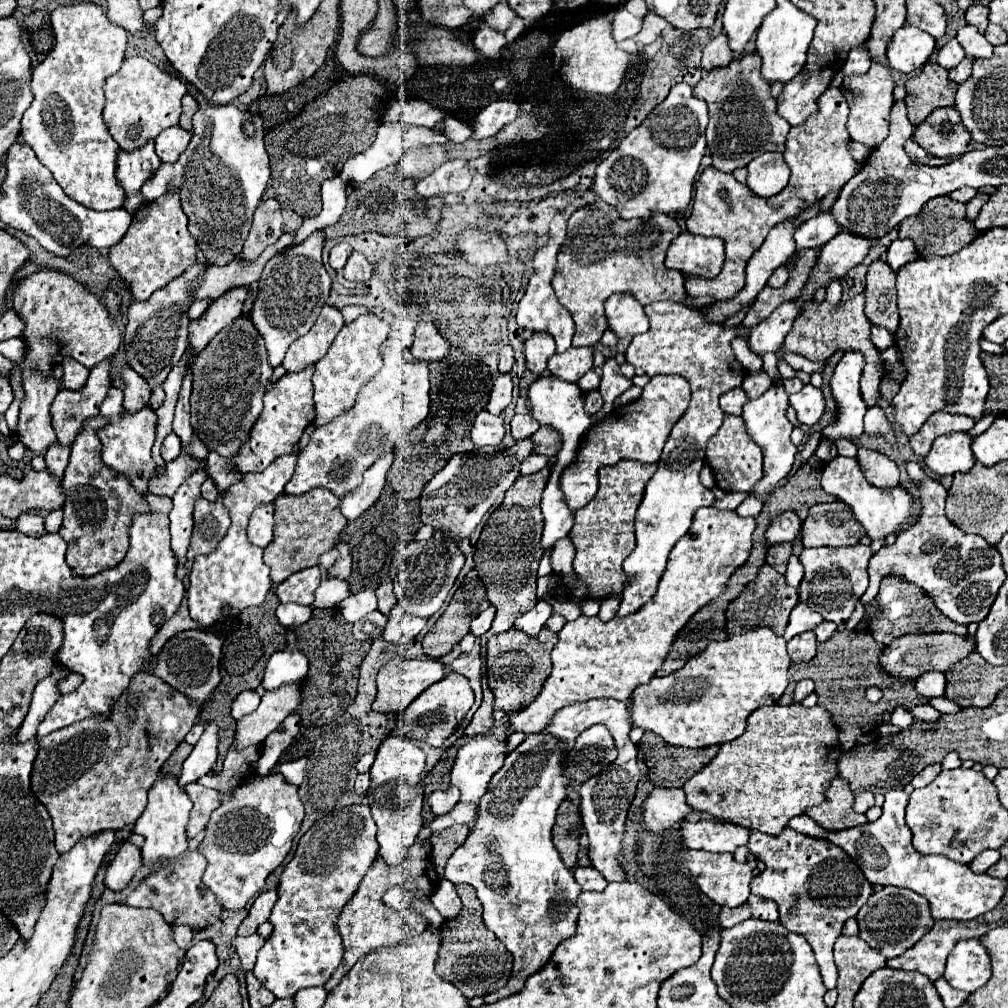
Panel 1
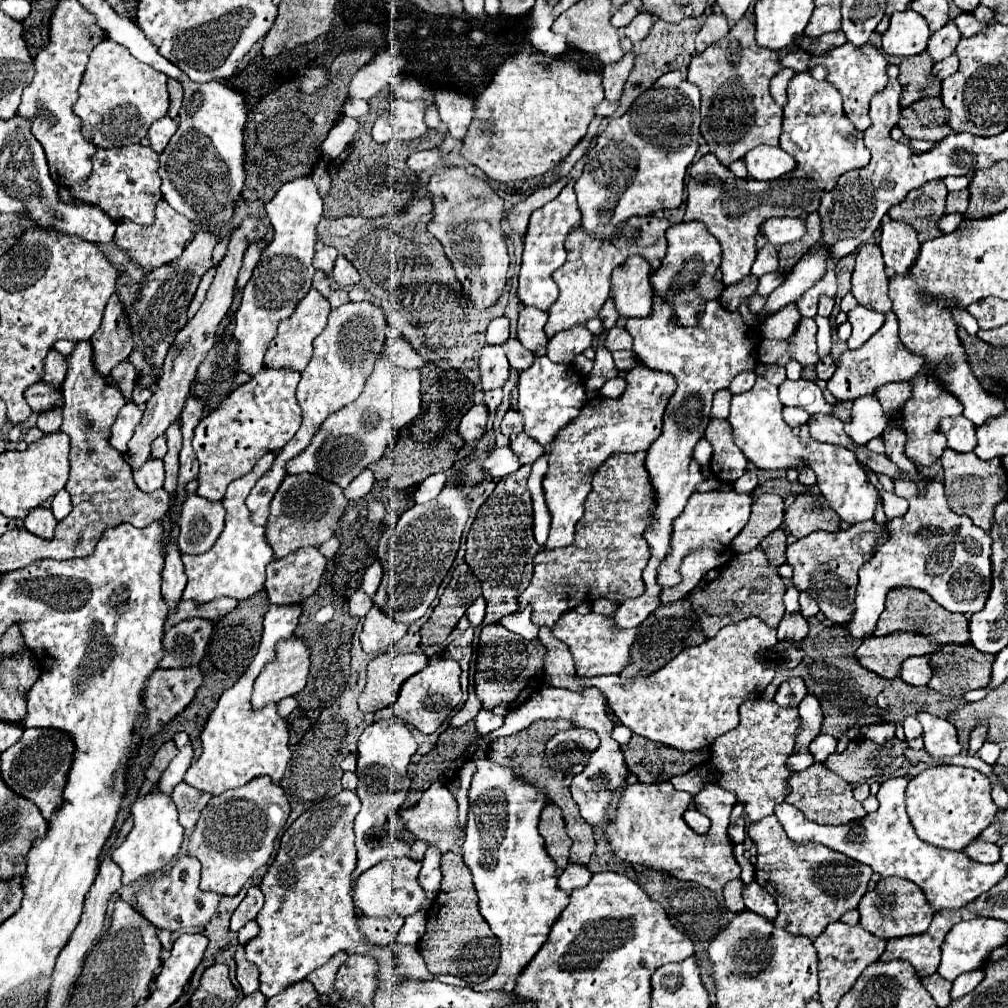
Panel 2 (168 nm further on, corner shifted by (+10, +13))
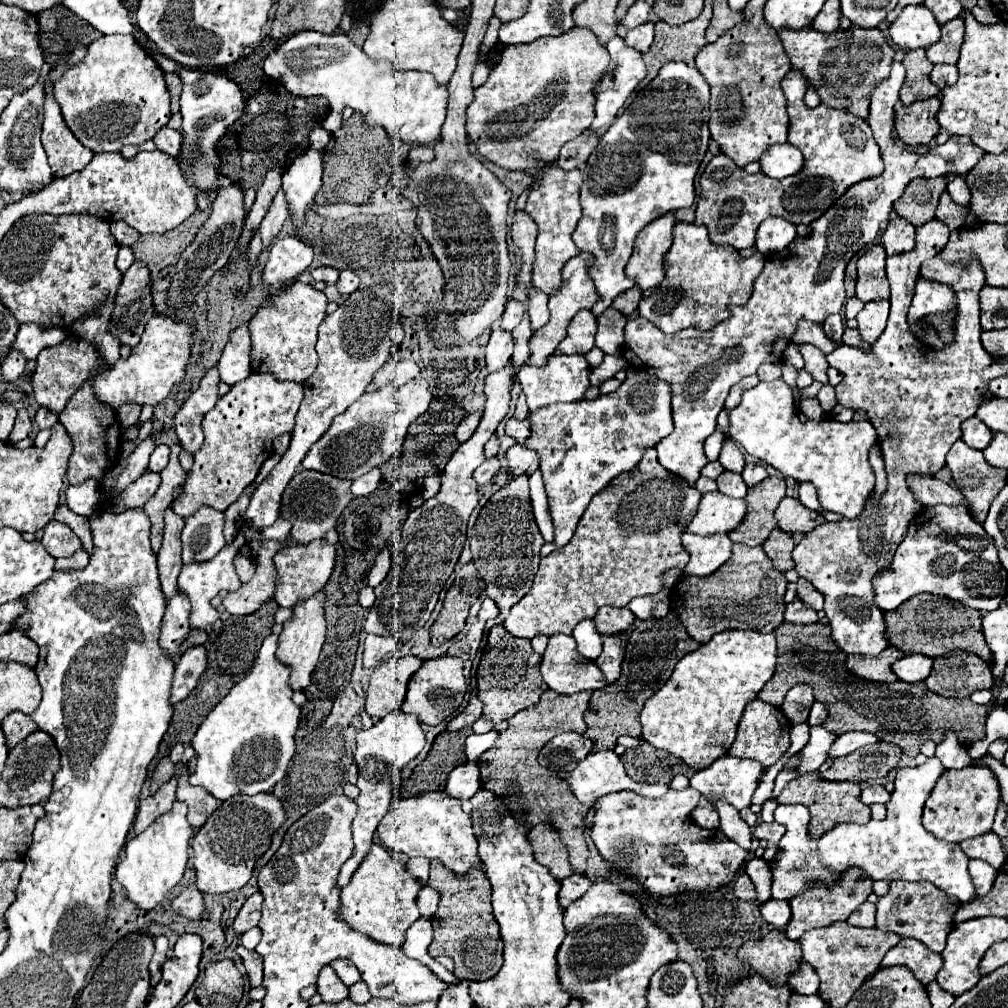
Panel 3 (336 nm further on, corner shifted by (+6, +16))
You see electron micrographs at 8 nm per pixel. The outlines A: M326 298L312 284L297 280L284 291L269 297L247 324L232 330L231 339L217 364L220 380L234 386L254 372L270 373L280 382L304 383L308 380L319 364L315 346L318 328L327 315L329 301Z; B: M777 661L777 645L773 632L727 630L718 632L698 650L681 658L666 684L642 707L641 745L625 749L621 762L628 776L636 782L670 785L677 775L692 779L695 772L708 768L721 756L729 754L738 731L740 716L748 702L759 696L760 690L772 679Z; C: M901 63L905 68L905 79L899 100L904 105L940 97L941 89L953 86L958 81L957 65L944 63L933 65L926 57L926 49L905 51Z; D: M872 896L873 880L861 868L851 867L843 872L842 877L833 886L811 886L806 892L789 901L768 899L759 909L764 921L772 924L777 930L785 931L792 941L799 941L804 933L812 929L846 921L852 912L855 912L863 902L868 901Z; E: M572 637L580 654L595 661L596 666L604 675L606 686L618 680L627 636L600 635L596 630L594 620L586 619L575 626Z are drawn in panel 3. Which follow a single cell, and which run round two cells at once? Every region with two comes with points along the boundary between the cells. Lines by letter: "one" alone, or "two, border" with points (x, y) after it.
A: two, border (247, 324), (250, 340), (249, 366), (251, 372)
B: two, border (642, 741), (645, 740), (654, 747), (669, 751), (695, 771)
C: two, border (933, 65), (929, 72), (929, 79), (941, 88)
D: two, border (789, 901), (791, 915), (785, 930)
E: two, border (601, 635), (602, 649), (596, 660)

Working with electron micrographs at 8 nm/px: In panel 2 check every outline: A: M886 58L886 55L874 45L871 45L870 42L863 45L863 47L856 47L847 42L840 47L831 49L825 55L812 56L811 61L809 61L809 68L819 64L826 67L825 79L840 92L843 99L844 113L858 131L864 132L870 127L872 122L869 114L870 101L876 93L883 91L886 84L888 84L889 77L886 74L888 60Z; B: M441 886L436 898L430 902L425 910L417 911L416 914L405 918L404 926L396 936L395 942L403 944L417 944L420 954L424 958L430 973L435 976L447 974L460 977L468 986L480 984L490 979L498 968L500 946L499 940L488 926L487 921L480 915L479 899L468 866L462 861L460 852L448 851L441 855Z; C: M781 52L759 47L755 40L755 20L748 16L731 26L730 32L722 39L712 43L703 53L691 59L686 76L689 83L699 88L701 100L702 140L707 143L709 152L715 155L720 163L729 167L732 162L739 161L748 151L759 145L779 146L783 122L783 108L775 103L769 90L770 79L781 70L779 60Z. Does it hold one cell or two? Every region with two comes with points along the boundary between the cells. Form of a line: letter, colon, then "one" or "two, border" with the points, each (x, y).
A: one
B: two, border (426, 909), (424, 931), (417, 944)
C: one

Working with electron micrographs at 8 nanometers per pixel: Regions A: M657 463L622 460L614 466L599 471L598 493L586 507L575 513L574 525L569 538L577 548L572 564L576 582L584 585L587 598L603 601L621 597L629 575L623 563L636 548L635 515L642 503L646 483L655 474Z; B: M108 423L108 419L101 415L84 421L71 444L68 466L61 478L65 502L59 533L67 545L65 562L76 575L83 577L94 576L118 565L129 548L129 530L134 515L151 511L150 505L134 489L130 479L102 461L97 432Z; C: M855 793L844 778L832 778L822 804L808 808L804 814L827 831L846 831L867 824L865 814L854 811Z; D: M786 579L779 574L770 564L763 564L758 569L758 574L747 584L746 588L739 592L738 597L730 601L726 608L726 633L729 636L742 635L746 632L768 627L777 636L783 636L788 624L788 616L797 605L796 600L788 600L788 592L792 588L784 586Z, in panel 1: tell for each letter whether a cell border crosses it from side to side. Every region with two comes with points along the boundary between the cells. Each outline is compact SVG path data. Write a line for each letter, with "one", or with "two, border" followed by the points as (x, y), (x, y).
A: one
B: one
C: one
D: one

